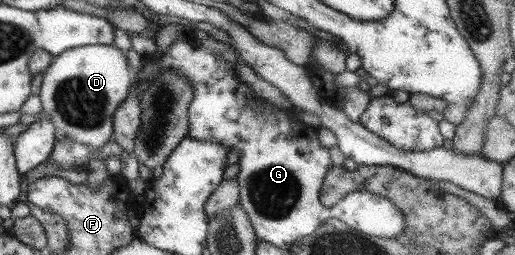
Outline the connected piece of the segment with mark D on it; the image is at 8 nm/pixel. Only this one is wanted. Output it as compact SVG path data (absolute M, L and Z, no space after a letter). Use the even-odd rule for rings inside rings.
M114 44L69 48L52 57L42 73L40 112L55 126L57 136L70 137L95 151L111 138L113 114L128 96L132 79L126 57Z

